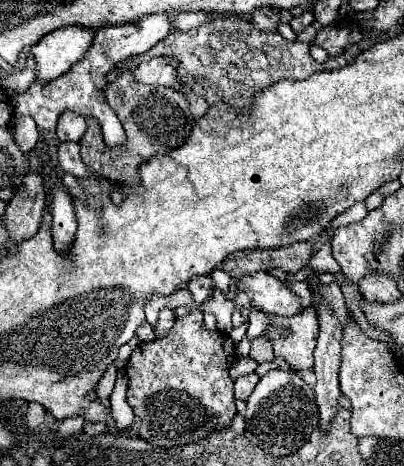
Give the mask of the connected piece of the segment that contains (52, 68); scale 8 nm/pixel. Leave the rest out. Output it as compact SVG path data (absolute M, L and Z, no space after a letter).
M57 29L41 37L37 45L31 47L35 57L35 81L53 81L67 73L73 63L77 63L85 51L91 47L91 29Z

